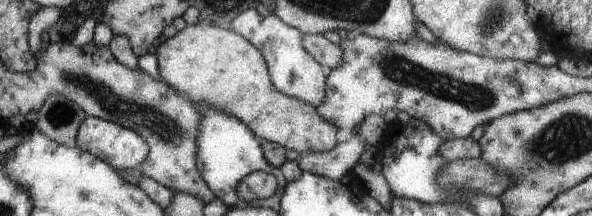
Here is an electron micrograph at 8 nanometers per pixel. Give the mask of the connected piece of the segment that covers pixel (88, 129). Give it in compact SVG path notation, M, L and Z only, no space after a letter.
M87 115L76 136L76 145L103 159L117 171L138 168L150 154L150 145L133 129Z

